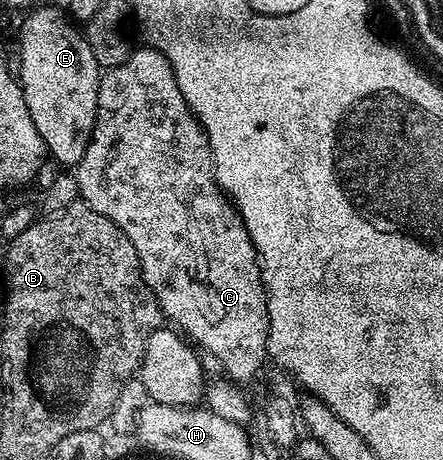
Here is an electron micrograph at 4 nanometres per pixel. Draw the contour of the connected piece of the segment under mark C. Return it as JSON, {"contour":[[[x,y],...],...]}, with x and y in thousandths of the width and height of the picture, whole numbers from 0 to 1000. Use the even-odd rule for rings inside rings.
{"contour":[[[339,102],[307,104],[291,128],[273,137],[273,146],[255,146],[226,165],[214,274],[192,320],[192,337],[167,361],[165,387],[178,409],[185,443],[210,450],[219,467],[237,467],[237,476],[248,480],[260,472],[260,428],[273,428],[278,441],[269,450],[278,454],[278,467],[287,467],[291,480],[309,480],[273,485],[273,502],[291,511],[291,528],[314,533],[314,511],[350,511],[350,520],[341,520],[332,559],[341,567],[341,580],[359,585],[363,602],[327,607],[327,615],[359,652],[370,691],[442,752],[460,750],[476,759],[479,772],[503,791],[506,807],[526,826],[562,826],[591,798],[594,785],[605,783],[603,630],[594,626],[585,550],[567,526],[549,470],[530,457],[519,428],[485,393],[485,359],[476,350],[472,302],[436,239],[418,224],[409,189],[400,189],[395,157],[381,128],[372,128],[372,120],[363,120],[359,109]],[[237,233],[282,233],[264,237],[264,246],[273,250],[255,254],[269,259],[260,267],[264,280],[255,280],[264,320],[260,350],[246,333],[251,280],[242,311],[237,272],[242,263],[251,263],[251,250],[237,254]]]}

